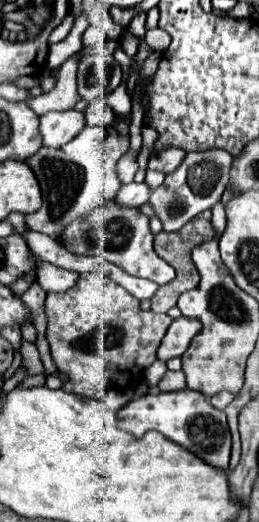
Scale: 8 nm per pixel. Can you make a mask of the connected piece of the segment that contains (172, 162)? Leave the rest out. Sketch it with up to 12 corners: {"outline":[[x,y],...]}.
{"outline":[[165,148],[149,158],[151,170],[165,174],[181,166],[187,152]]}

